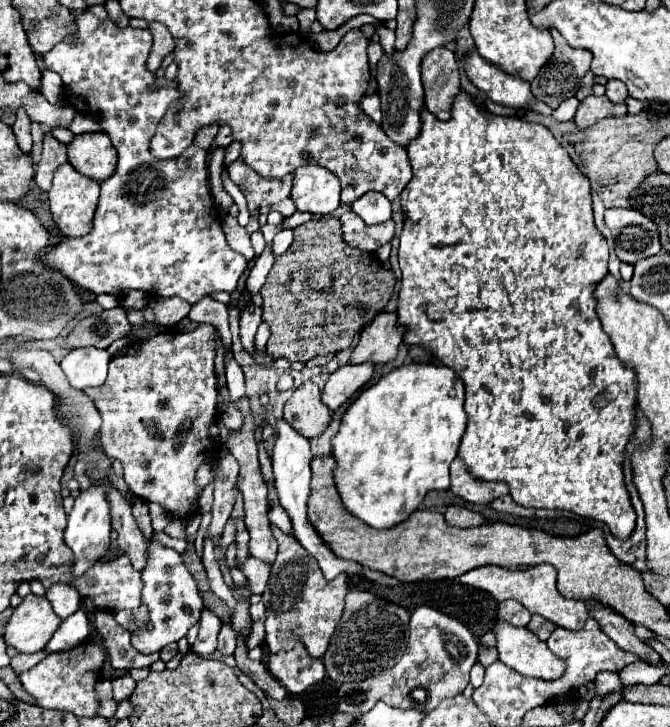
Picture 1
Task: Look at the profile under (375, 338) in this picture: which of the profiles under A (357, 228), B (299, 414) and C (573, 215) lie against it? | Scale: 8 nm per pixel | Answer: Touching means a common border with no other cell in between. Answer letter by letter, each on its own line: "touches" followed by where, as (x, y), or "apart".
A: apart
B: apart
C: touches (400, 326)

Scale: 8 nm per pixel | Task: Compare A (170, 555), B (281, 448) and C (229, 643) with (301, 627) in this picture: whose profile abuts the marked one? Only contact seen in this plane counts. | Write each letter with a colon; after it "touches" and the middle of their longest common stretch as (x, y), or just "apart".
A: apart
B: touches (316, 561)
C: apart

